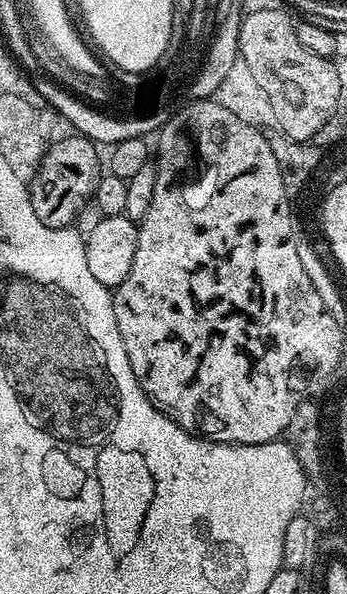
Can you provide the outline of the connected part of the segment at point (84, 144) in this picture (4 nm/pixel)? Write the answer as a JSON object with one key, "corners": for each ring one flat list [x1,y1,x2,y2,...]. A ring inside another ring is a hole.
{"corners":[[74,136,59,140,55,148,51,148,42,156,37,174,31,179,29,199,31,208,35,208,35,216,43,224,72,227,77,220,77,214,92,199,93,187,97,184,98,147,89,139]]}

